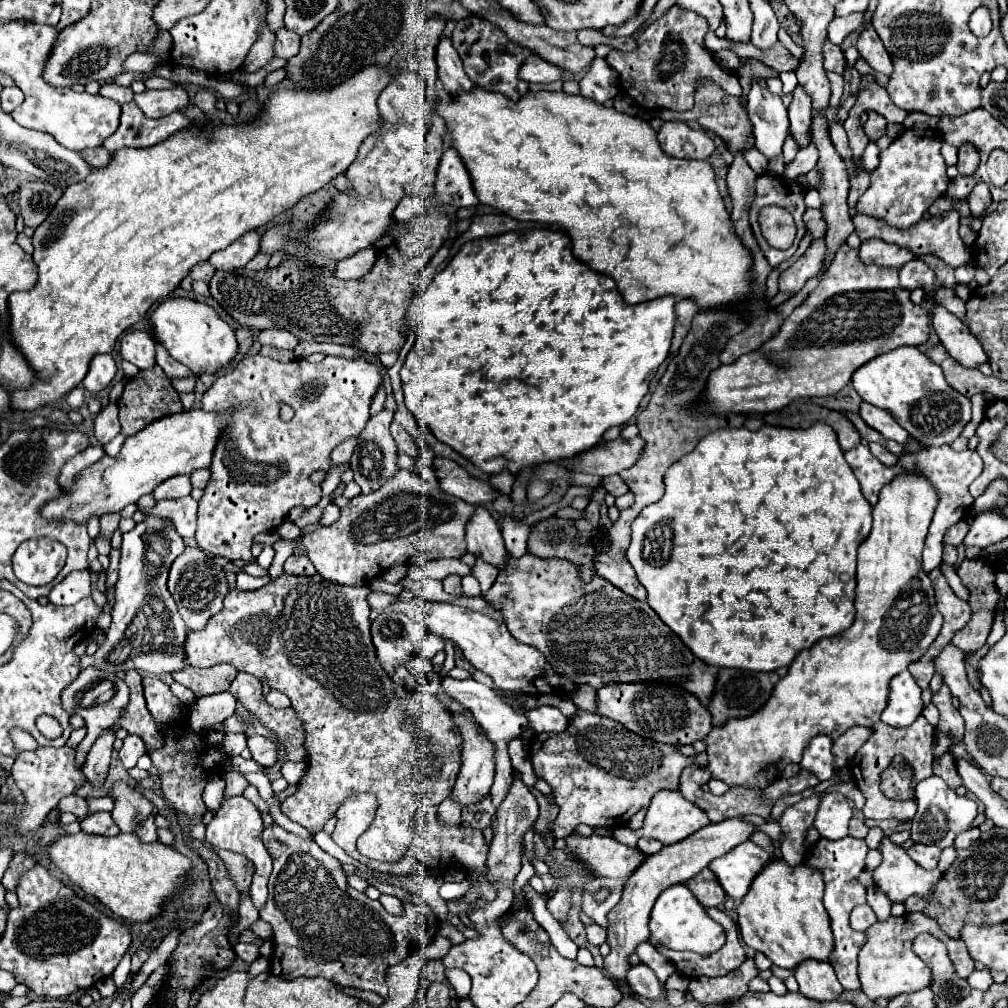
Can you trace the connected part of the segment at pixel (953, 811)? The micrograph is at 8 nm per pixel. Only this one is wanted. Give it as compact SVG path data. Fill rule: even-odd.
M927 777L923 779L915 789L917 799L917 815L911 821L911 841L923 843L923 845L939 845L941 849L953 847L953 841L959 833L967 831L977 817L977 803L959 797L953 789L947 789L947 785L941 781L941 777Z

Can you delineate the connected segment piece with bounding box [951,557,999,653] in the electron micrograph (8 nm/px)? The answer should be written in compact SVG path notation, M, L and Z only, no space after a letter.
M977 557L977 559L965 559L957 571L957 575L961 577L963 585L969 589L971 597L969 597L969 605L971 605L971 611L973 611L973 617L971 621L967 623L967 627L963 627L959 633L955 633L953 637L953 645L957 649L961 649L963 653L971 653L971 651L977 651L985 645L985 639L991 631L991 625L993 625L993 617L995 617L995 607L997 607L997 601L999 601L999 591L997 591L997 585L995 585L995 575L997 575L997 563L991 563L989 559L985 557Z

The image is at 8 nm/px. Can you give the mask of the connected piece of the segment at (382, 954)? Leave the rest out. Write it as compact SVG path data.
M277 825L265 827L261 837L273 859L273 873L269 877L269 899L259 911L259 917L267 921L273 929L273 935L277 935L277 949L273 949L273 955L269 957L269 971L281 979L325 977L335 985L369 989L383 999L389 999L385 971L411 955L415 945L419 943L415 913L423 913L421 905L407 903L405 913L401 917L395 917L387 913L379 901L373 901L365 893L351 889L345 881L345 873L341 871L341 863L325 853L315 841L305 841Z

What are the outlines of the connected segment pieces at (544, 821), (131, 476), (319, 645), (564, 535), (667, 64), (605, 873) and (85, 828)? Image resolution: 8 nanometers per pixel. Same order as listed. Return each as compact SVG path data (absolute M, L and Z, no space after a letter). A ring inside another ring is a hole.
M531 791L531 793L535 793L535 797L537 797L537 803L539 803L539 807L541 807L541 813L539 813L539 819L537 819L537 823L535 823L535 833L539 833L539 835L543 835L545 831L547 831L547 827L551 827L553 825L553 821L555 821L555 815L559 813L559 809L557 809L557 805L553 805L553 803L549 803L539 791Z
M191 409L179 415L167 415L151 425L145 425L135 437L127 437L119 455L105 455L85 471L77 475L71 487L61 491L61 497L51 499L41 509L47 521L73 521L77 525L87 525L93 515L119 513L125 505L137 503L141 495L153 493L153 489L165 479L181 473L191 473L211 465L213 449L217 445L219 433L227 425L225 415L207 413L203 409Z
M283 573L283 575L279 575L279 579L267 583L265 587L261 587L257 591L239 591L239 589L229 591L225 597L225 607L207 623L207 627L203 631L189 631L185 651L187 651L187 663L193 667L211 667L211 665L219 665L219 663L229 663L237 671L245 671L249 675L255 675L259 681L267 681L269 689L277 689L291 699L291 703L293 703L291 707L297 711L297 717L301 719L303 729L305 729L305 743L303 745L307 751L307 771L305 771L303 779L299 781L297 793L283 799L283 815L287 815L291 821L303 825L303 827L307 827L311 833L317 833L335 815L335 811L345 801L345 797L349 797L351 793L371 793L371 795L375 795L379 807L377 807L373 823L369 825L365 835L361 835L359 853L369 859L377 859L377 861L399 861L403 857L403 853L407 851L407 847L411 845L411 839L415 833L415 823L413 823L415 811L419 807L439 805L441 801L445 801L449 797L449 793L455 785L455 777L459 775L459 765L461 765L459 749L463 747L463 741L455 729L453 713L447 707L443 707L443 703L435 695L411 691L401 685L395 685L391 681L391 677L385 673L385 669L381 667L381 663L375 655L373 643L371 643L371 635L369 635L369 611L371 611L369 603L367 603L369 593L371 593L369 585L351 587L351 585L339 585L339 583L327 581L319 575L299 577L299 575Z
M557 515L537 521L531 527L527 539L527 553L541 559L567 559L579 569L581 581L591 581L595 575L597 551L593 545L579 541L579 531L573 519L561 519Z
M671 7L659 21L643 31L637 39L639 49L631 53L613 51L607 63L619 73L621 89L635 103L645 109L673 109L689 111L693 109L693 89L701 73L711 73L713 81L723 89L741 89L737 75L727 73L715 61L715 57L703 47L703 37L707 33L707 21L697 13ZM681 89L681 91L679 91Z
M571 833L565 839L565 851L595 877L627 879L645 861L645 853L637 847L627 847L611 835L597 833L589 837Z
M93 813L81 821L81 831L89 835L119 835L117 823L111 819L111 813Z

